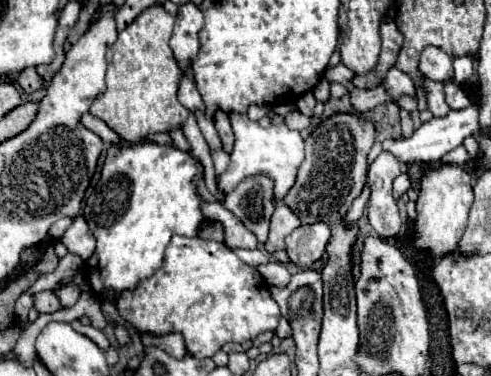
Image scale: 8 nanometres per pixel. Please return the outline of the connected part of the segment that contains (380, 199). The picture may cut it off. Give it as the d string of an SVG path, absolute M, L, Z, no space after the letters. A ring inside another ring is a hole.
M381 153L369 167L367 183L371 187L371 201L367 207L367 217L381 239L395 237L401 227L399 209L391 195L391 183L401 171L403 163L399 163L391 153Z

